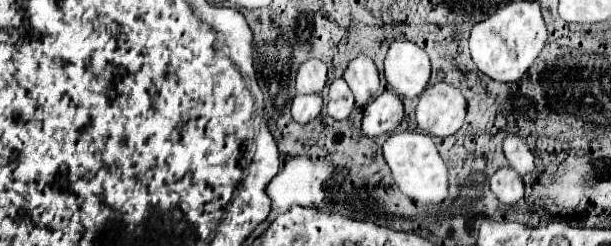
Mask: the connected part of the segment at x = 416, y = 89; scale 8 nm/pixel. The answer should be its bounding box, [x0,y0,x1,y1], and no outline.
[384,41,430,97]

